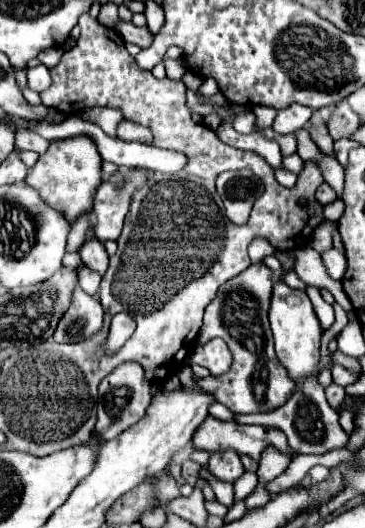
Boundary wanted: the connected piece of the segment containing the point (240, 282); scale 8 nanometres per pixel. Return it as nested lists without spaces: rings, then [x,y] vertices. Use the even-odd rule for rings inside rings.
[[[261,262],[251,264],[243,274],[227,282],[209,304],[209,340],[223,338],[233,354],[233,364],[227,374],[205,378],[203,388],[233,412],[271,412],[287,402],[295,386],[273,350],[273,336],[267,320],[271,288],[273,272]]]

